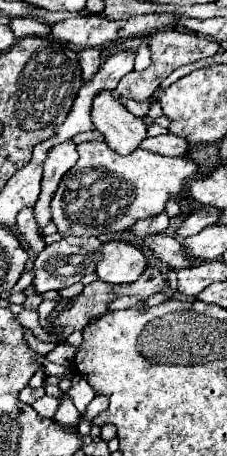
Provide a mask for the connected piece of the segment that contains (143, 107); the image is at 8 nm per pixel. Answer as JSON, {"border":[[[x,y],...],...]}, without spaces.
{"border":[[[120,98],[119,101],[128,109],[130,113],[138,118],[143,118],[148,115],[149,106],[152,99],[145,100],[143,102],[136,102],[134,100],[128,100]]]}

